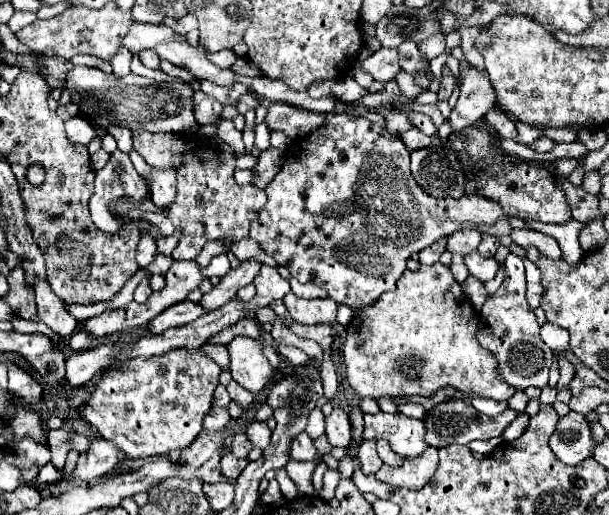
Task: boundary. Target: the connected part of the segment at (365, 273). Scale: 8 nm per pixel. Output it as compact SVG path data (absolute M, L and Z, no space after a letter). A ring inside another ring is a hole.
M327 114L325 122L313 130L309 136L305 138L297 138L297 146L293 142L293 146L289 148L287 156L285 156L285 162L279 170L279 174L267 184L265 192L267 192L267 204L263 206L263 210L259 210L259 230L251 230L251 238L265 250L267 256L273 256L277 260L279 266L287 266L291 276L297 278L301 284L317 284L321 288L327 290L329 298L333 298L337 304L345 304L353 310L359 310L363 306L369 306L371 302L375 302L375 298L379 298L379 294L383 292L389 292L389 290L395 290L395 284L397 280L401 278L403 270L405 270L405 262L407 258L413 254L413 252L419 252L423 250L423 246L431 246L433 242L437 242L439 238L451 234L451 232L457 232L461 228L475 228L483 234L491 234L491 236L501 236L501 234L511 234L511 226L509 226L509 216L503 214L503 208L499 206L499 202L493 202L489 198L481 198L481 196L475 196L475 194L469 194L469 196L463 196L461 200L453 200L453 198L439 198L435 200L433 196L425 194L421 188L413 188L415 186L415 180L411 176L411 170L409 170L409 150L407 146L403 146L403 140L399 136L391 136L383 126L375 124L375 122L369 122L365 118L355 118L355 116L349 116L349 114ZM393 202L421 202L419 206L419 214L421 214L421 240L417 242L413 230L415 228L409 228L411 222L405 222L405 218L399 218L401 210L399 210L399 204L393 206Z

